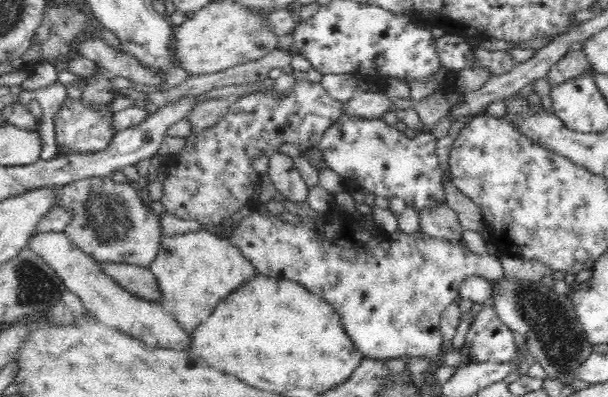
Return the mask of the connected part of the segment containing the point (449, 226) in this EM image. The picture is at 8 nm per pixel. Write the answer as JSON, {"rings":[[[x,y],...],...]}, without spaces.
{"rings":[[[443,206],[442,209],[423,215],[420,218],[420,227],[421,232],[427,236],[452,243],[452,245],[470,251],[468,242],[464,240],[458,216],[448,206]]]}

